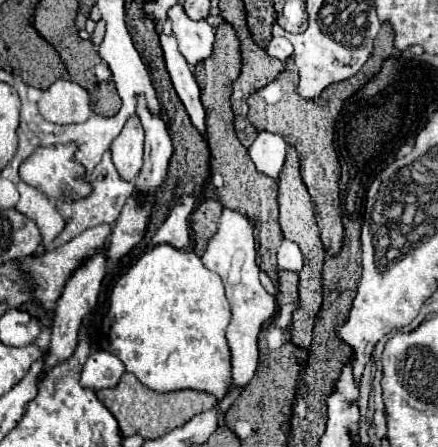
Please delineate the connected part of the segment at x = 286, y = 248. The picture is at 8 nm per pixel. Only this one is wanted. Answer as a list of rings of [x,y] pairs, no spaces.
[[[283,240],[277,250],[277,264],[281,270],[299,272],[303,268],[303,256],[301,256],[299,246],[291,240]]]

